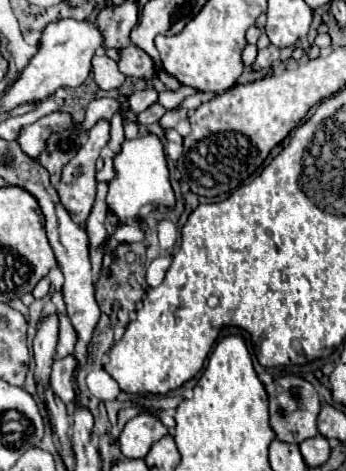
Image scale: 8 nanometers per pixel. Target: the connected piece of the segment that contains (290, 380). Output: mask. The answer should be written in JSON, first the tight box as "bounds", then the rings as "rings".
{"bounds":[265,375,321,443],"rings":[[[283,375],[283,377],[275,379],[271,385],[267,385],[265,389],[269,395],[271,427],[277,435],[277,439],[287,441],[287,443],[301,443],[319,433],[317,431],[317,415],[321,409],[321,399],[309,381],[305,381],[299,375]]]}

